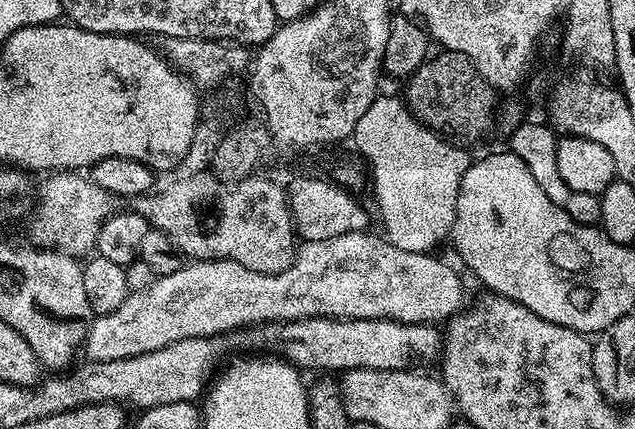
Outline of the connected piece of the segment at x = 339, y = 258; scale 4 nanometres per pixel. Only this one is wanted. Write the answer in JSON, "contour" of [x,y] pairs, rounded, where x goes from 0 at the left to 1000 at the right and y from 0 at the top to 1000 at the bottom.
{"contour":[[[586,538],[572,543],[546,543],[532,548],[526,557],[507,557],[506,562],[479,562],[468,578],[466,601],[450,622],[450,632],[419,641],[406,632],[394,632],[394,622],[381,622],[381,613],[367,608],[302,608],[291,615],[274,641],[247,646],[246,657],[230,678],[222,683],[203,683],[202,692],[180,725],[159,730],[139,760],[139,776],[132,783],[129,823],[139,841],[159,841],[173,846],[176,837],[205,837],[211,828],[224,828],[230,818],[249,818],[268,800],[280,800],[287,790],[312,790],[313,786],[343,786],[356,776],[365,776],[372,767],[387,767],[398,758],[417,758],[420,748],[468,748],[483,739],[531,739],[534,748],[556,748],[557,744],[602,744],[603,748],[631,748],[641,758],[665,758],[669,753],[704,753],[732,718],[731,664],[724,646],[699,608],[691,608],[680,590],[647,590],[633,585],[633,576],[620,576],[603,550],[591,552]]]}

